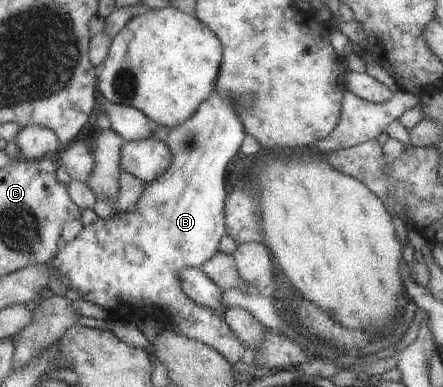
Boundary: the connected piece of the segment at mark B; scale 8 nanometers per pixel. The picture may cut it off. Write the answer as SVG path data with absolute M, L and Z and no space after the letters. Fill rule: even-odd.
M215 88L191 118L168 130L165 144L170 150L171 164L163 174L143 184L141 196L134 206L120 214L115 211L109 218L98 217L95 222L83 226L74 239L61 242L51 262L68 289L76 290L82 301L97 305L104 311L114 310L122 316L126 316L128 310L148 314L150 308L158 308L157 314L167 318L169 325L179 334L212 346L231 364L246 359L245 346L229 331L225 320L208 308L196 306L186 297L181 286L181 273L185 269L199 268L219 252L219 242L225 236L226 168L238 156L246 135L231 94L218 93Z

